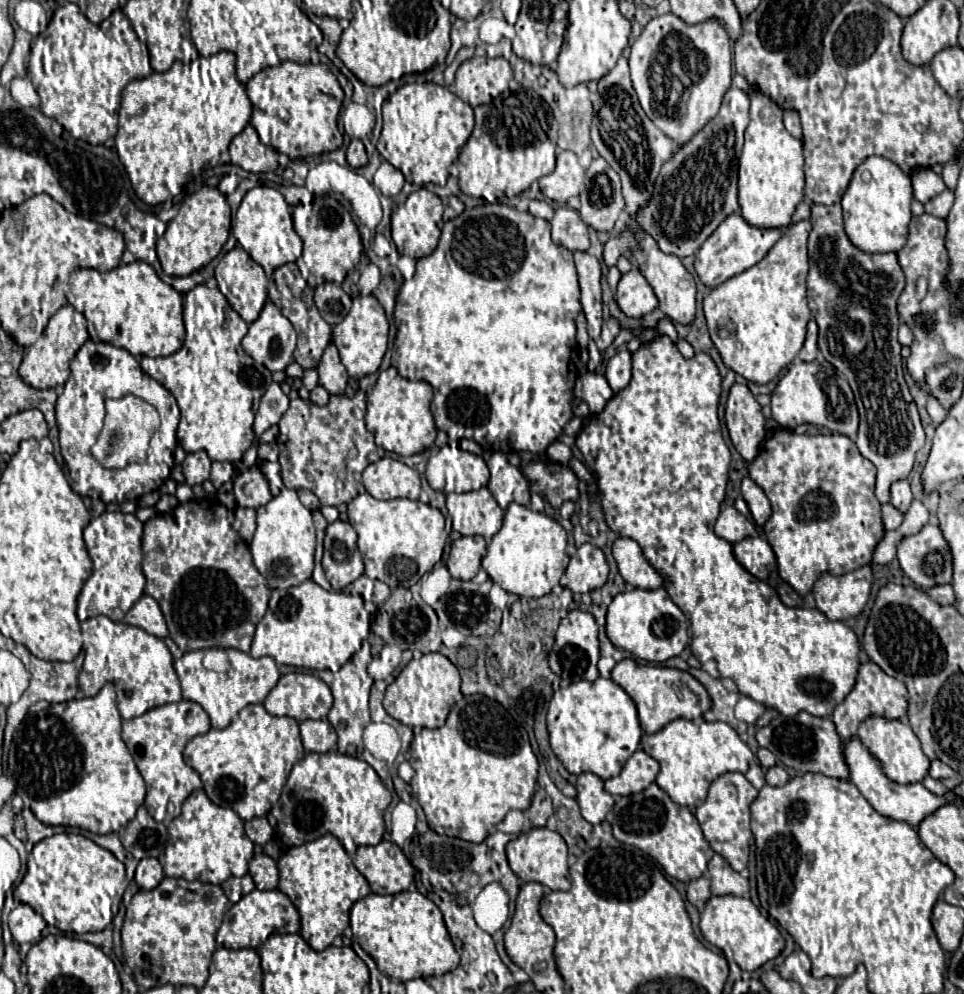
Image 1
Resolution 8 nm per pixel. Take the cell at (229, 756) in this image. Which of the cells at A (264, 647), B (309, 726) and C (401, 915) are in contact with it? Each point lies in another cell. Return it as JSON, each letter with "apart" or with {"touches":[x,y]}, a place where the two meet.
{"A":"apart","B":{"touches":[301,738]},"C":"apart"}

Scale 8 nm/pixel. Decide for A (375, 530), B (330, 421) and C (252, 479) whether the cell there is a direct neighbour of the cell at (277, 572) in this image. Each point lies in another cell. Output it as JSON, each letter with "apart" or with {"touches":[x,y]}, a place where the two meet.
{"A":"apart","B":{"touches":[290,488]},"C":{"touches":[264,503]}}

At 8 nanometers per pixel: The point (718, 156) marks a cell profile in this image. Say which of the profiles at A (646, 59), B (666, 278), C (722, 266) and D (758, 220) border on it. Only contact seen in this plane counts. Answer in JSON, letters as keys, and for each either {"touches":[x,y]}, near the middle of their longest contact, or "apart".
{"A":{"touches":[709,120]},"B":{"touches":[654,240]},"C":{"touches":[715,229]},"D":{"touches":[741,152]}}

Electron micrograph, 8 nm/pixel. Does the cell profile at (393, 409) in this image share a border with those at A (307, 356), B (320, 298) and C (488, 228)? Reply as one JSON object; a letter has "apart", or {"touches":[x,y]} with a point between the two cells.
{"A":"apart","B":"apart","C":{"touches":[429,385]}}

